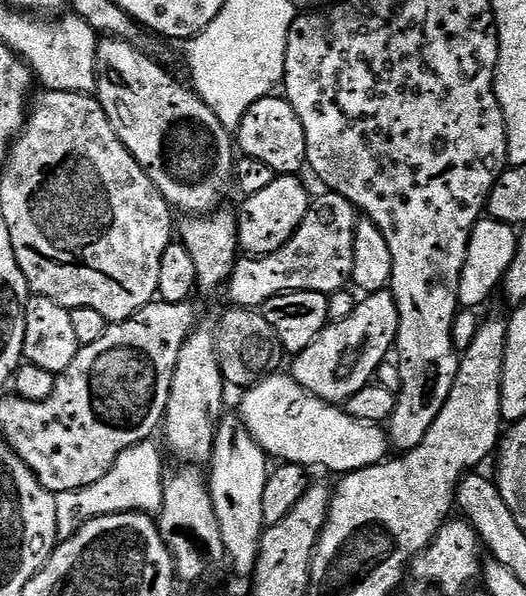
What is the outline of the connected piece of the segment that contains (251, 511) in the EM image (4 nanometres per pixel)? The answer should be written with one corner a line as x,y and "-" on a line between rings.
225,416
217,423
209,468
209,495
213,501
215,516
219,516
219,532
225,545
228,565
233,565
233,570
239,577
248,579
257,563
261,535
266,527
263,520
263,488
267,488
271,473
270,459
260,444
251,437
240,417

